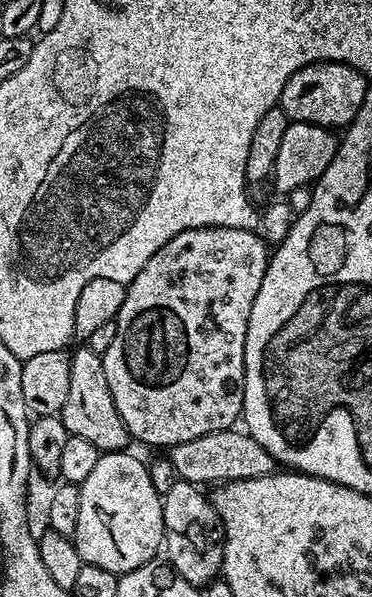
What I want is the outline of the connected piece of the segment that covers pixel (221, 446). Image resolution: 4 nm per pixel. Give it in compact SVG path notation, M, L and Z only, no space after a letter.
M242 429L213 431L204 437L184 441L180 445L169 448L168 458L174 466L174 474L177 478L195 485L203 485L202 483L221 485L252 477L264 477L271 474L276 467L273 457Z

